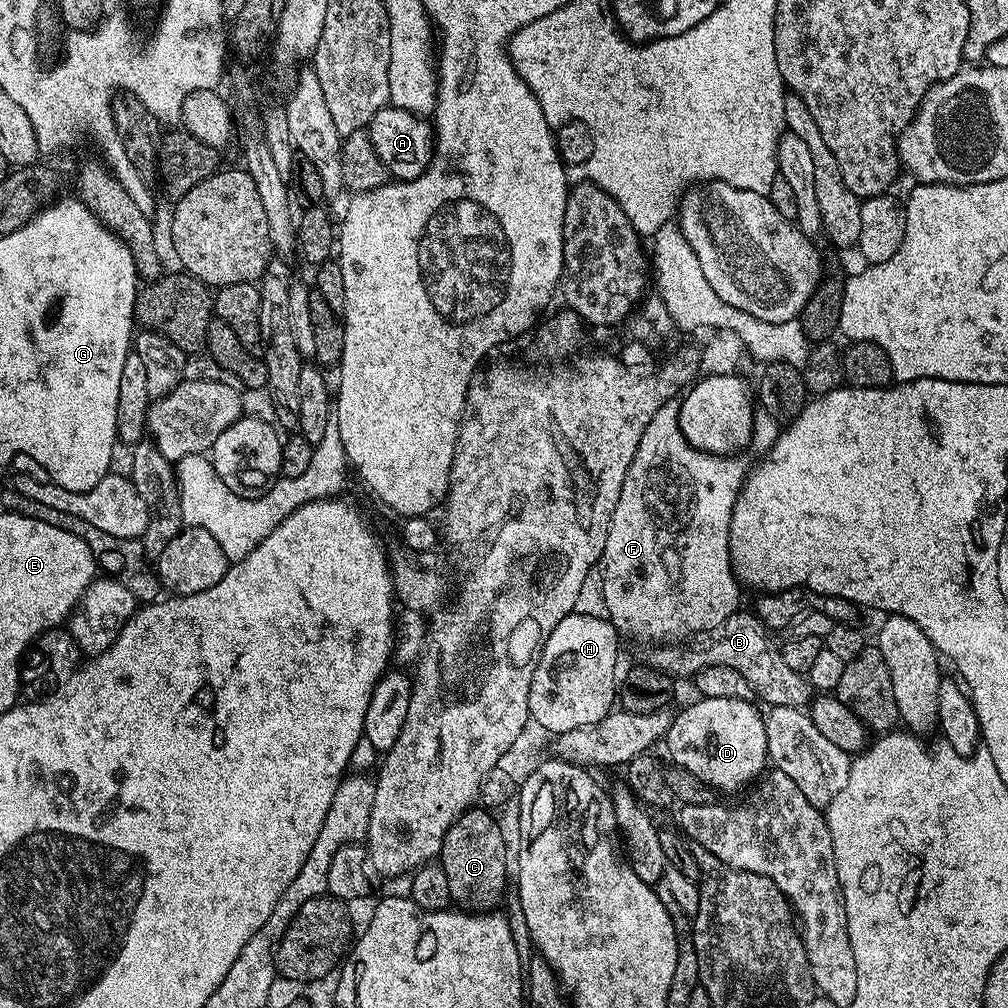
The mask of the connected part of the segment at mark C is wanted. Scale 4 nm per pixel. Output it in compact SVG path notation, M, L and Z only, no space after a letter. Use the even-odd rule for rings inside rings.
M473 806L463 812L446 830L440 847L438 863L446 870L450 881L450 894L461 909L477 914L487 913L504 896L504 887L509 887L506 872L506 845L502 842L496 816L481 806Z

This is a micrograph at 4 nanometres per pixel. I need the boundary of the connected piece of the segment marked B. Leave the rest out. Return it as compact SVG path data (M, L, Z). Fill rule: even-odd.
M737 610L730 618L726 618L726 622L722 622L722 626L714 626L714 630L694 632L683 642L668 642L653 647L656 649L648 656L647 667L665 672L672 678L695 678L699 672L706 670L706 666L730 666L730 670L738 670L738 674L750 682L753 693L757 697L761 696L765 705L803 709L814 696L807 679L801 673L790 670L779 647L768 641L769 633L764 625L751 611L744 611Z

